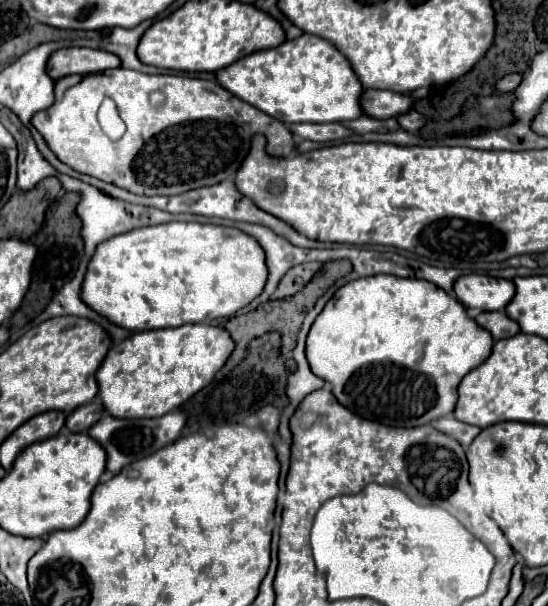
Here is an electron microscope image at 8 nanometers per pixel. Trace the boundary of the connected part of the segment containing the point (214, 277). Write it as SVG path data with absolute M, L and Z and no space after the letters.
M175 221L141 227L97 245L79 297L107 321L143 331L229 317L263 291L265 279L265 253L253 237L233 227Z

